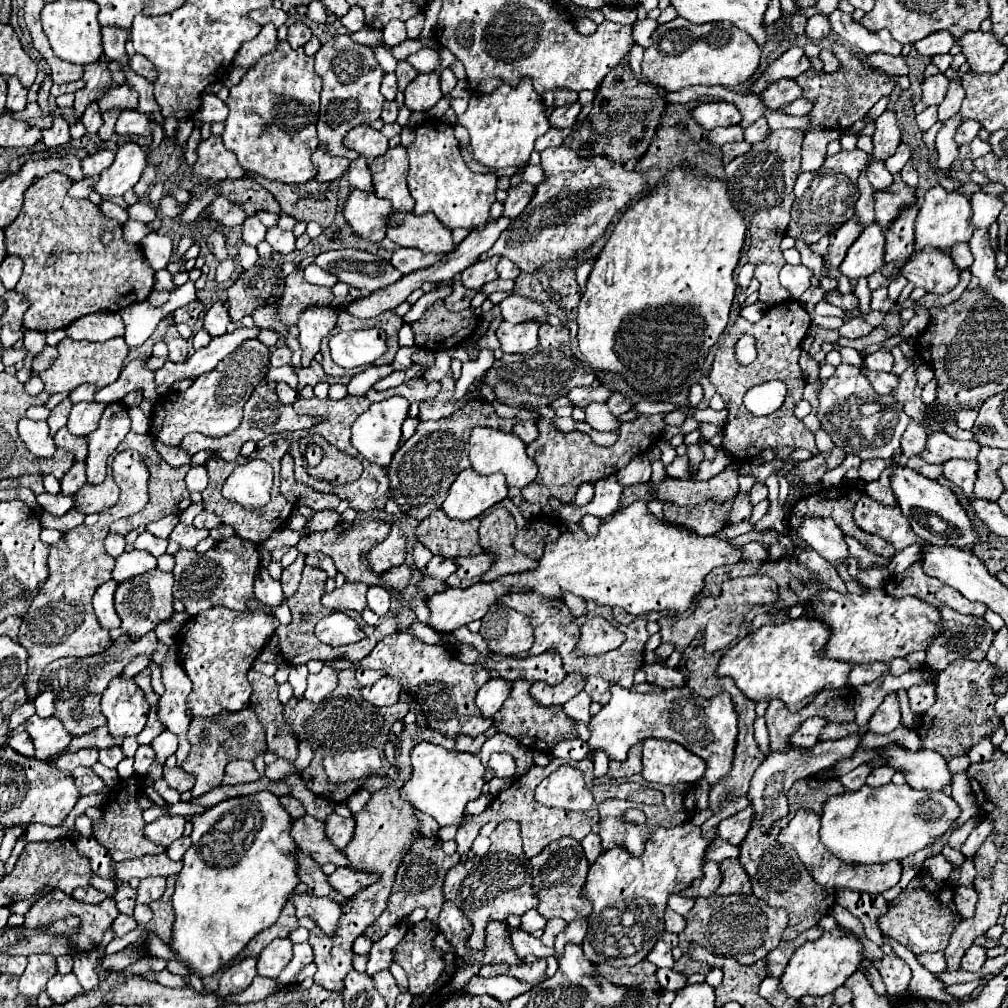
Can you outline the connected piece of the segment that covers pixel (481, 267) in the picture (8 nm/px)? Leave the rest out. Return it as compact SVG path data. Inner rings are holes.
M494 255L494 257L486 259L486 261L476 261L472 267L468 267L468 269L462 273L462 277L460 277L462 283L464 283L464 287L480 291L484 283L498 279L498 271L496 271L498 261L500 261L500 257Z

